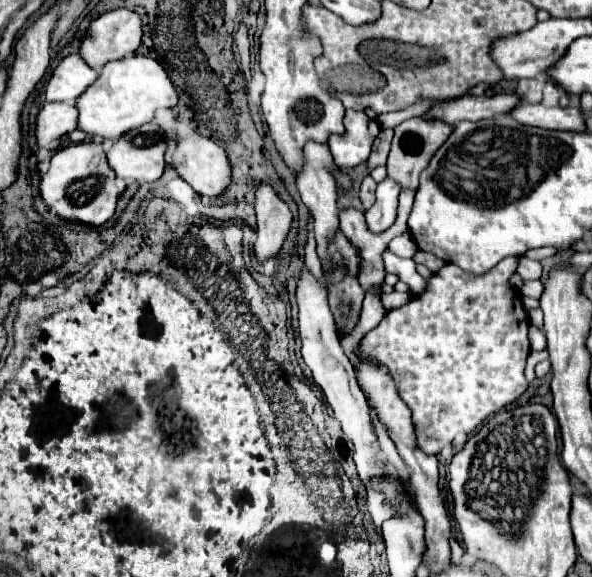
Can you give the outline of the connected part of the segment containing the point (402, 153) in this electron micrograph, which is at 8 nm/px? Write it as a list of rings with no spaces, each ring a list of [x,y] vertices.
[[[419,117],[407,119],[401,125],[397,125],[395,137],[391,143],[391,151],[389,151],[389,159],[387,159],[387,177],[393,179],[395,183],[399,183],[401,189],[417,191],[421,171],[429,165],[431,157],[435,155],[435,149],[439,149],[439,145],[443,145],[443,141],[451,135],[451,131],[453,131],[453,127],[447,123],[435,123],[435,121],[429,123]]]

